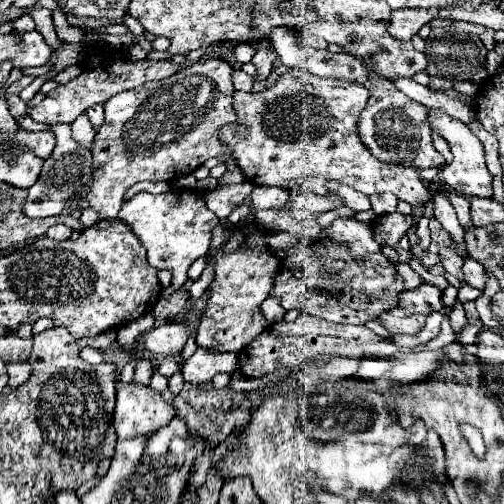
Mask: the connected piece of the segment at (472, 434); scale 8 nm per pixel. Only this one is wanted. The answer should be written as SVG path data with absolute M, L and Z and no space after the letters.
M468 424L461 425L460 430L461 435L467 440L471 449L474 451L474 454L478 458L483 458L486 452L486 447L481 432Z

